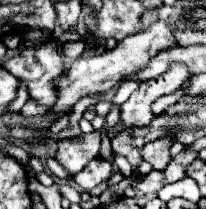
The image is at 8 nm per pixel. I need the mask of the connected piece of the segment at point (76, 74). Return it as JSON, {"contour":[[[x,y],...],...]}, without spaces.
{"contour":[[[163,20],[153,22],[147,30],[135,34],[135,36],[127,36],[123,38],[113,50],[105,50],[99,56],[81,56],[77,58],[61,78],[59,78],[59,100],[57,104],[51,108],[55,112],[55,116],[59,116],[59,112],[67,112],[67,108],[73,108],[73,104],[87,96],[87,94],[95,94],[95,92],[109,92],[111,88],[115,88],[121,80],[131,78],[131,74],[139,68],[143,68],[149,58],[157,56],[159,52],[177,46],[177,40],[171,32],[171,26]]]}

